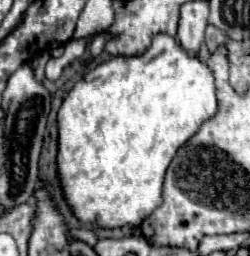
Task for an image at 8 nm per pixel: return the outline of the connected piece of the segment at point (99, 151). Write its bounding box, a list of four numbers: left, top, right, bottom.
[56,33,218,229]

